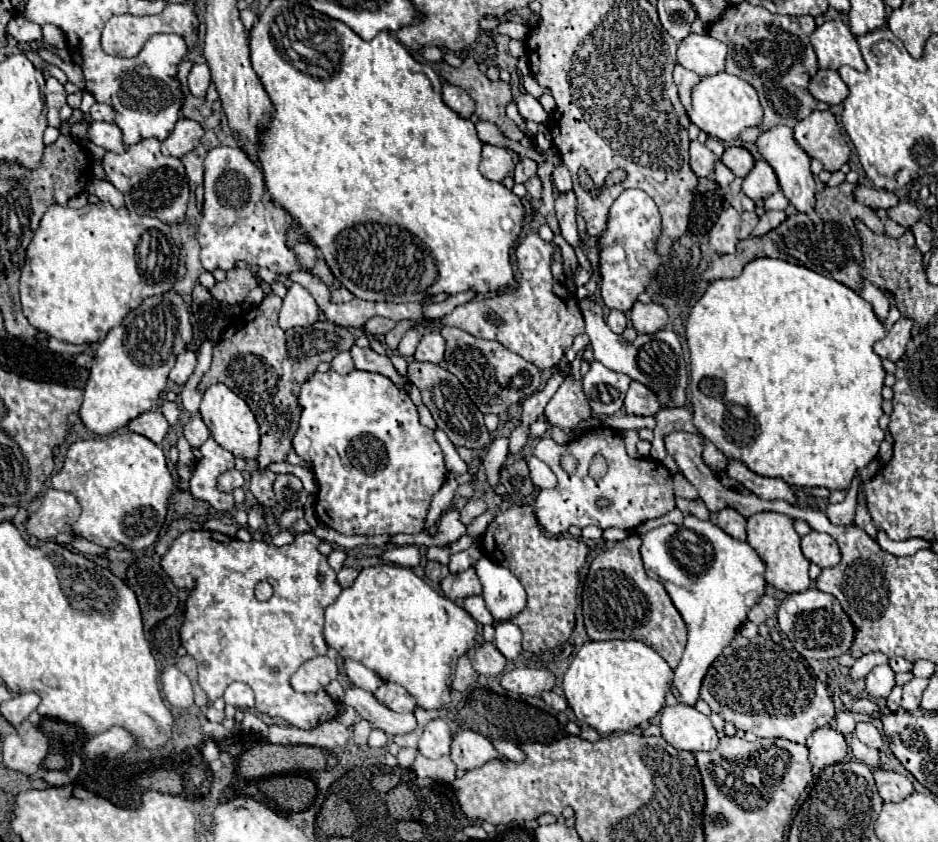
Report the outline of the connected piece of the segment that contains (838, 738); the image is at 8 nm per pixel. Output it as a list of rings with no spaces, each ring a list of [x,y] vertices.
[[[830,726],[816,728],[808,736],[806,746],[810,750],[810,762],[812,762],[812,770],[816,776],[822,772],[822,768],[842,762],[848,756],[848,744],[844,736]]]

